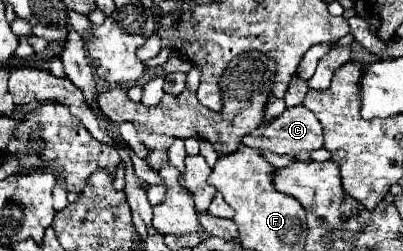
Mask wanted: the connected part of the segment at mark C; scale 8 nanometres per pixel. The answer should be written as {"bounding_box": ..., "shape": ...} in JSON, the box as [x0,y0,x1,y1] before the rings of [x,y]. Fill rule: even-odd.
{"bounding_box":[242,105,322,155],"shape":[[[296,105],[288,107],[276,119],[262,123],[254,133],[246,135],[242,143],[280,155],[312,151],[322,147],[322,125],[304,105]]]}

